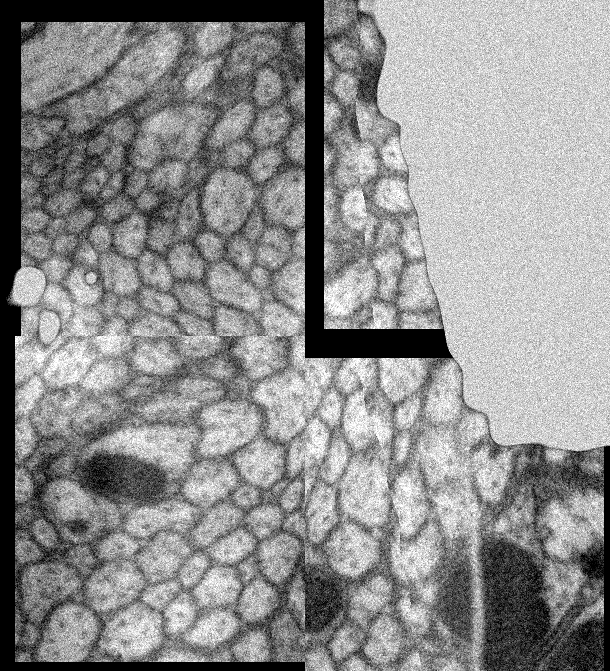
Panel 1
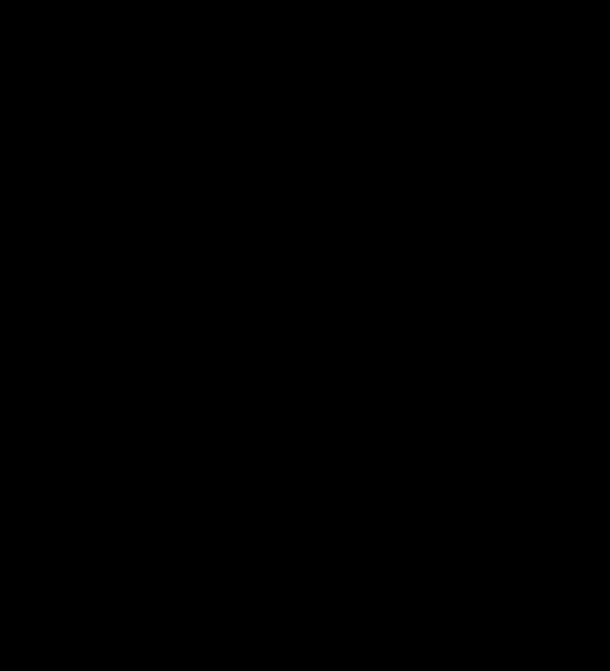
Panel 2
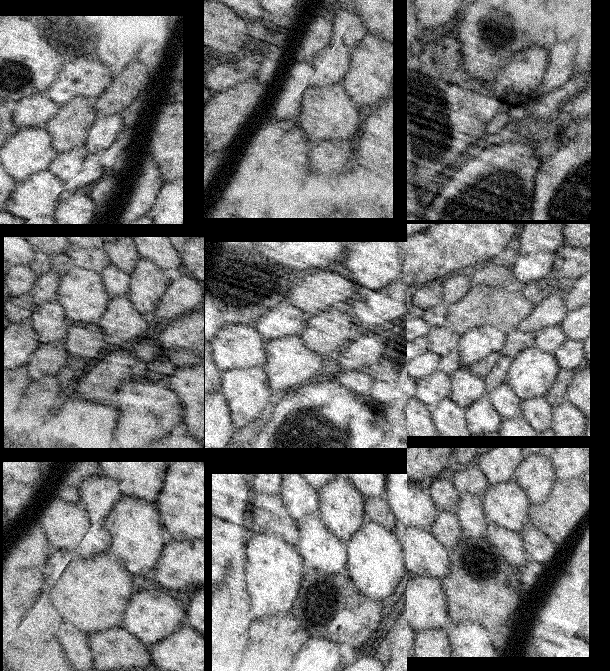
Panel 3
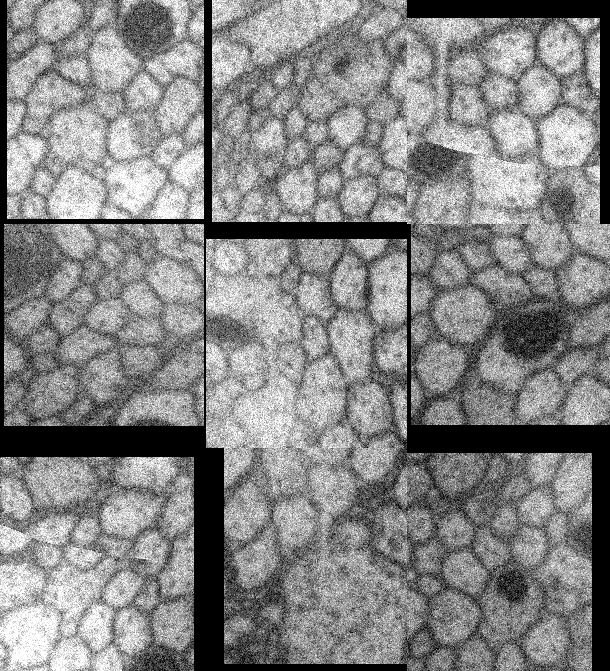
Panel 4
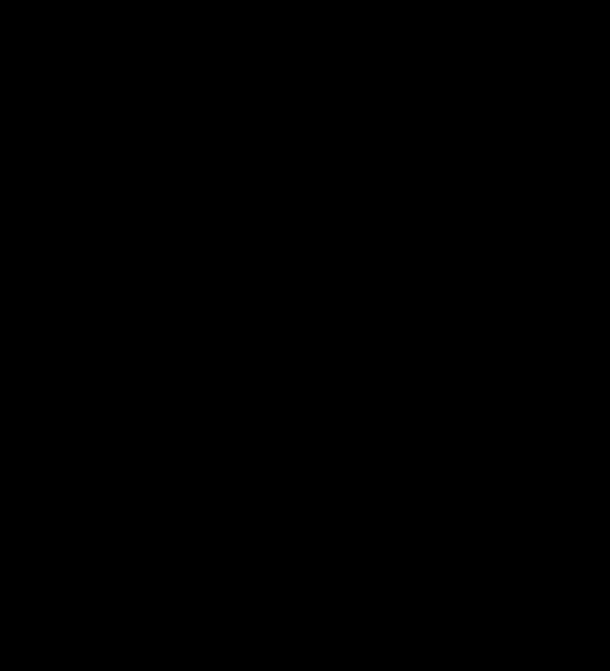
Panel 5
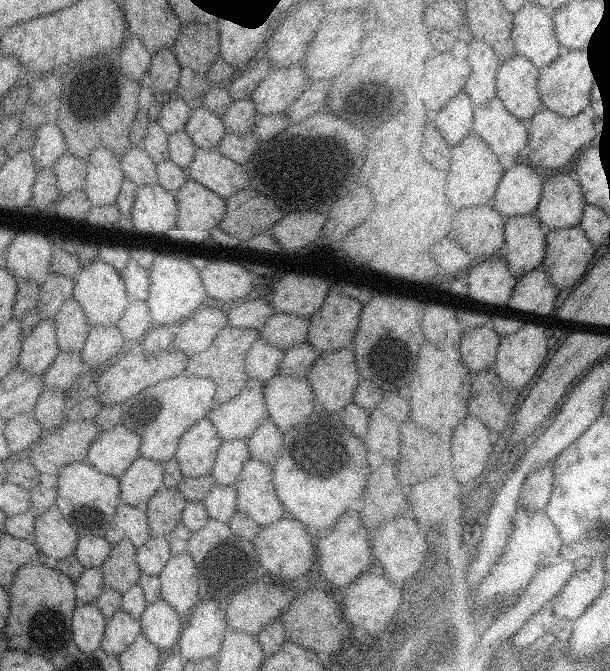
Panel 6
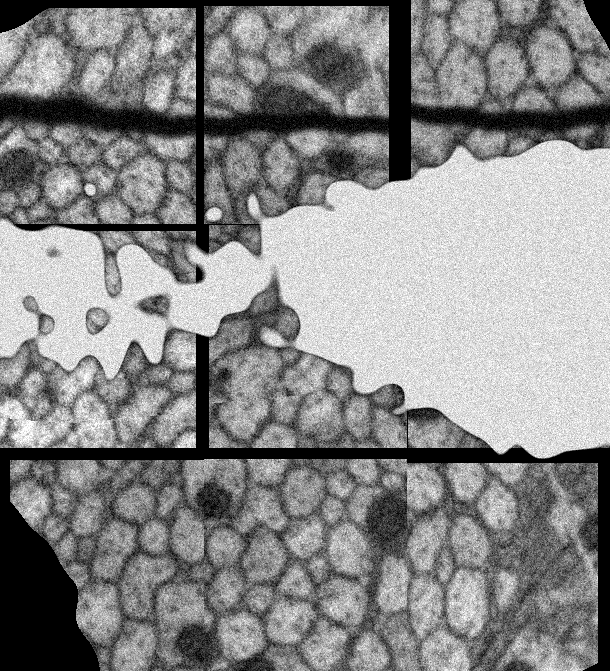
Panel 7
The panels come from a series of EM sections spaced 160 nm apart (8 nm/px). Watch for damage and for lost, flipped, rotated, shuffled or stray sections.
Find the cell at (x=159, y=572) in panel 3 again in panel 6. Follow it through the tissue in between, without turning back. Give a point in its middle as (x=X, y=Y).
(x=555, y=140)

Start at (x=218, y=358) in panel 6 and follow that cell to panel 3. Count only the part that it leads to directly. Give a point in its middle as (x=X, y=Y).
(x=229, y=113)

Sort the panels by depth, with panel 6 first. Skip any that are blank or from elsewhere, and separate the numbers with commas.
6, 7, 4, 1, 3

